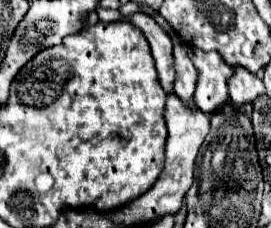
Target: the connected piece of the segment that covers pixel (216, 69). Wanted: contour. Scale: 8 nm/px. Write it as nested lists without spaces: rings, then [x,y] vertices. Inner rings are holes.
[[[192,48],[189,49],[188,56],[198,73],[194,101],[202,111],[212,113],[228,101],[226,81],[232,75],[232,67],[229,67],[216,51],[205,52],[198,48]]]

